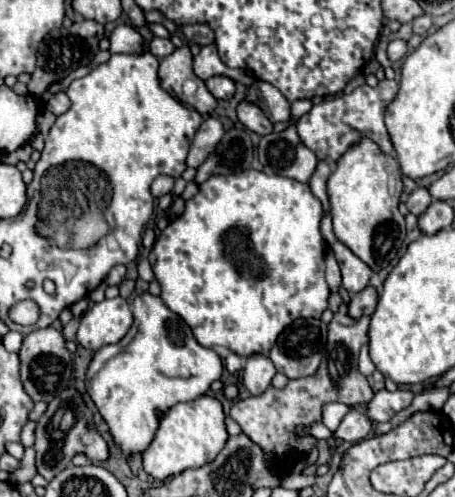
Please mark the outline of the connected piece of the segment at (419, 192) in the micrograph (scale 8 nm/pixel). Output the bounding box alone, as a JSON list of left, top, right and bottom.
[405,188,431,216]

